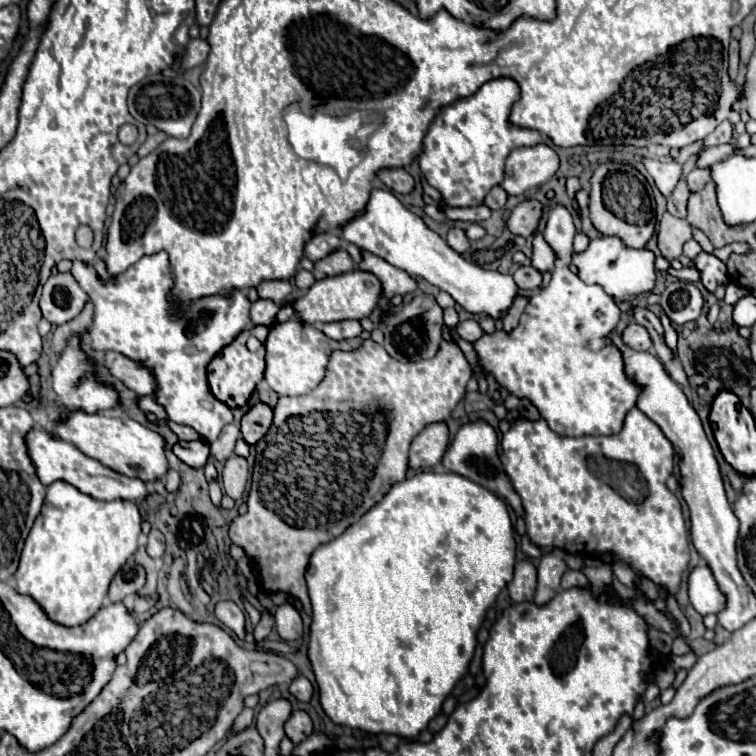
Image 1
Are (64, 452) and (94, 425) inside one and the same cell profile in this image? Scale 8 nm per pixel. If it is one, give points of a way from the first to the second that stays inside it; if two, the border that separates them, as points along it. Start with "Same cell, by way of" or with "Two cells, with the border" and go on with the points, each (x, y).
Two cells, with the border (74, 445), (84, 455), (96, 459), (104, 467), (112, 469), (113, 472), (143, 481), (147, 485)

